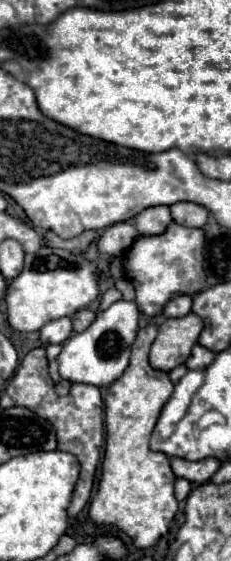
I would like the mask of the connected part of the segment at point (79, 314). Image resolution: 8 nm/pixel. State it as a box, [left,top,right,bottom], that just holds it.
[71,308,95,332]

